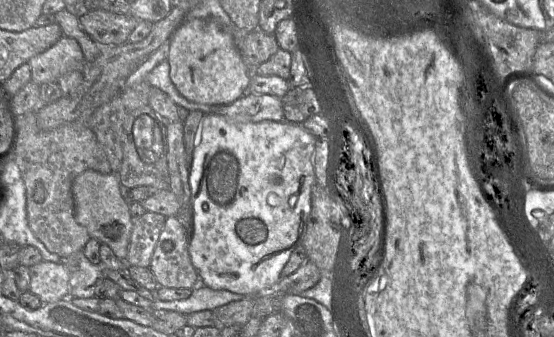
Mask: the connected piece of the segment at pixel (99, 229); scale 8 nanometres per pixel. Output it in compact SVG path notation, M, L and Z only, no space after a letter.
M86 169L77 175L72 182L74 198L74 216L91 238L107 244L116 257L126 262L130 242L133 218L129 211L129 203L120 192L118 173L102 174Z

